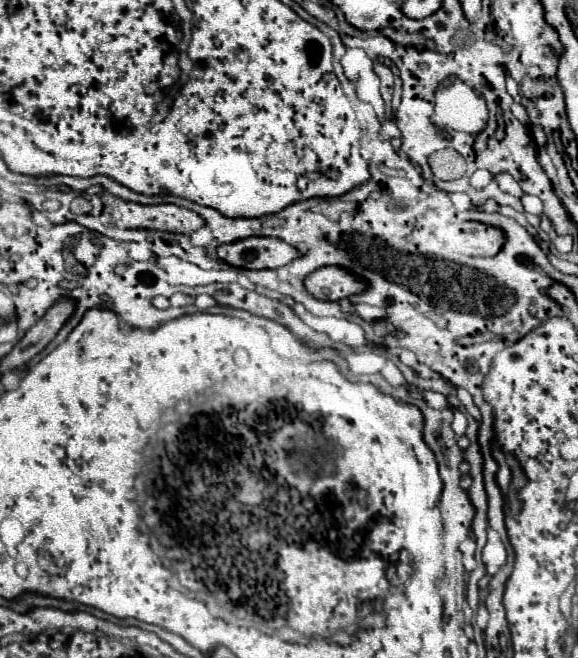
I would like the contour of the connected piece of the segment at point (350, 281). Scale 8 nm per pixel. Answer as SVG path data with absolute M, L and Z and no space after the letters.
M324 266L312 272L304 282L306 290L318 300L342 300L366 290L366 282L346 268Z

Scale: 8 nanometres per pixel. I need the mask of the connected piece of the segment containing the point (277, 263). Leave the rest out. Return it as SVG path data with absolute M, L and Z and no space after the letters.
M252 236L218 248L218 258L236 268L262 270L262 268L280 268L300 258L302 252L284 242L282 238Z

